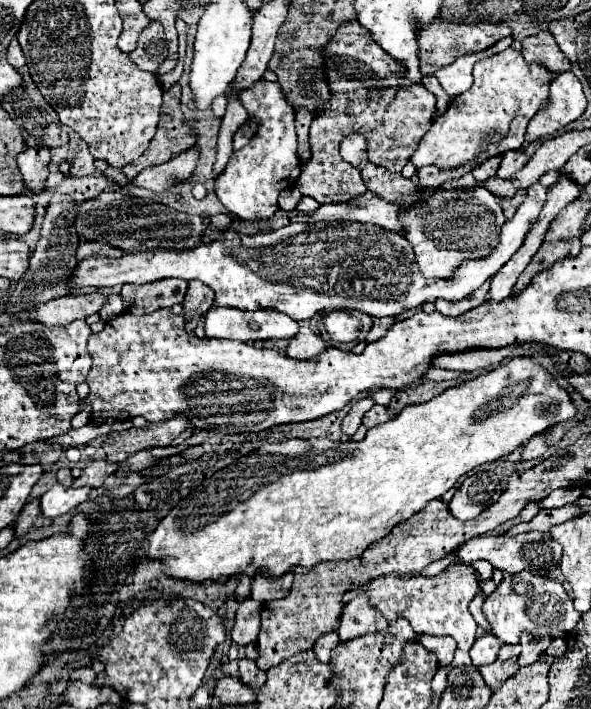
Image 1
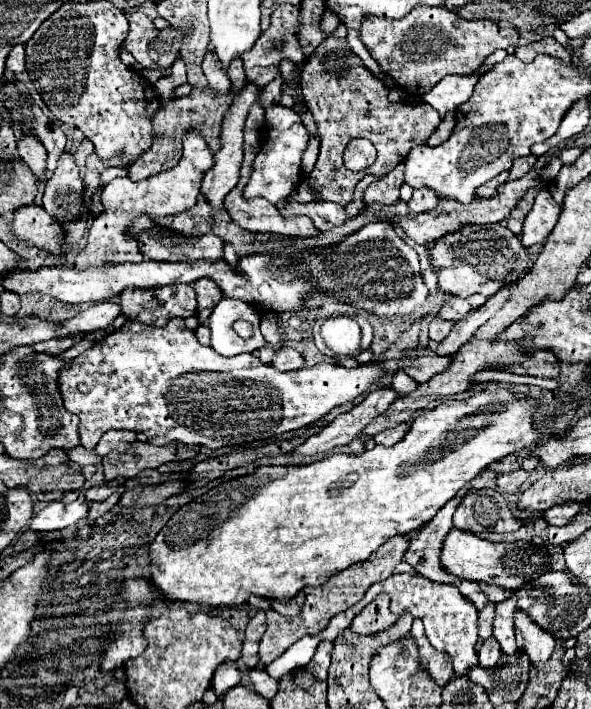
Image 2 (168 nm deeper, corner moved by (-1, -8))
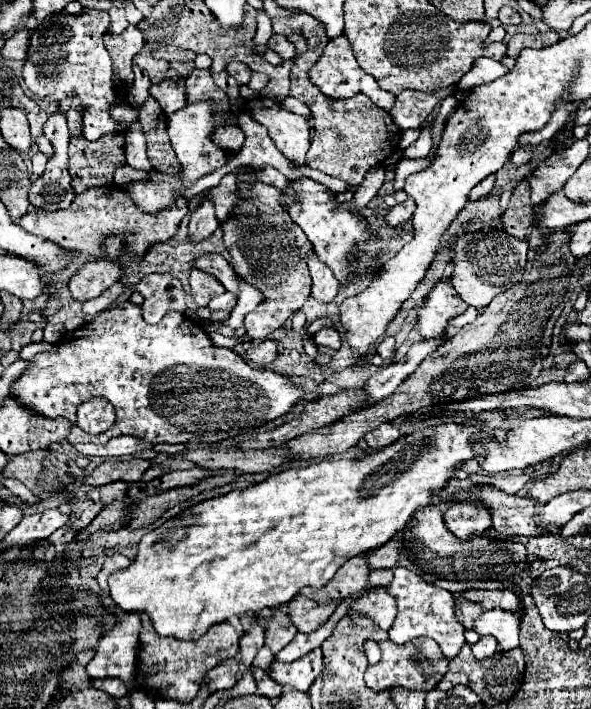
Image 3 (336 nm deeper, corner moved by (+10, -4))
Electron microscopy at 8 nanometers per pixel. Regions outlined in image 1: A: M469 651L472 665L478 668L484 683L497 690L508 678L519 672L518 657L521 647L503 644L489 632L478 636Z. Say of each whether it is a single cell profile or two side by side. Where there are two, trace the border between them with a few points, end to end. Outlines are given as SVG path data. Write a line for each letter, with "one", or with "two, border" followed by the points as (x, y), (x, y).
A: two, border (501, 645), (496, 657), (490, 663), (477, 667)

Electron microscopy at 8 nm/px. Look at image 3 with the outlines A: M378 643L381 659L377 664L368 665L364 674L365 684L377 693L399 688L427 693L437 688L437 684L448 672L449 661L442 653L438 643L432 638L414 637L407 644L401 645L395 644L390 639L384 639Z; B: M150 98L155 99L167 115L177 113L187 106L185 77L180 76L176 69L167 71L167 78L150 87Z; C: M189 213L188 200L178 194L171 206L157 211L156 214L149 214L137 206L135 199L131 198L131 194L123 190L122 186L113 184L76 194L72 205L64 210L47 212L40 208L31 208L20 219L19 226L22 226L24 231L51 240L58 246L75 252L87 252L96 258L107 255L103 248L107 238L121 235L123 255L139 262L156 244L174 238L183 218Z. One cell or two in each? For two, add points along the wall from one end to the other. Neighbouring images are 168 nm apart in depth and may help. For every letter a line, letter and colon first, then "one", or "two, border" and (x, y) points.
A: one
B: one
C: one

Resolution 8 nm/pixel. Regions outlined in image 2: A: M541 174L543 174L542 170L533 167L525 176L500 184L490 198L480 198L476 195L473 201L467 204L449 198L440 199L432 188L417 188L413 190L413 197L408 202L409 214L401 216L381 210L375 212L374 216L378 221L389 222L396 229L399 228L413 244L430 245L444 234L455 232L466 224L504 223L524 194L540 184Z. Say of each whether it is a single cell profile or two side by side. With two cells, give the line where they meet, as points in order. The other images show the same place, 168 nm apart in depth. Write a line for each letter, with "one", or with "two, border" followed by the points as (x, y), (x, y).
A: two, border (439, 198), (431, 209), (416, 214), (409, 214)

